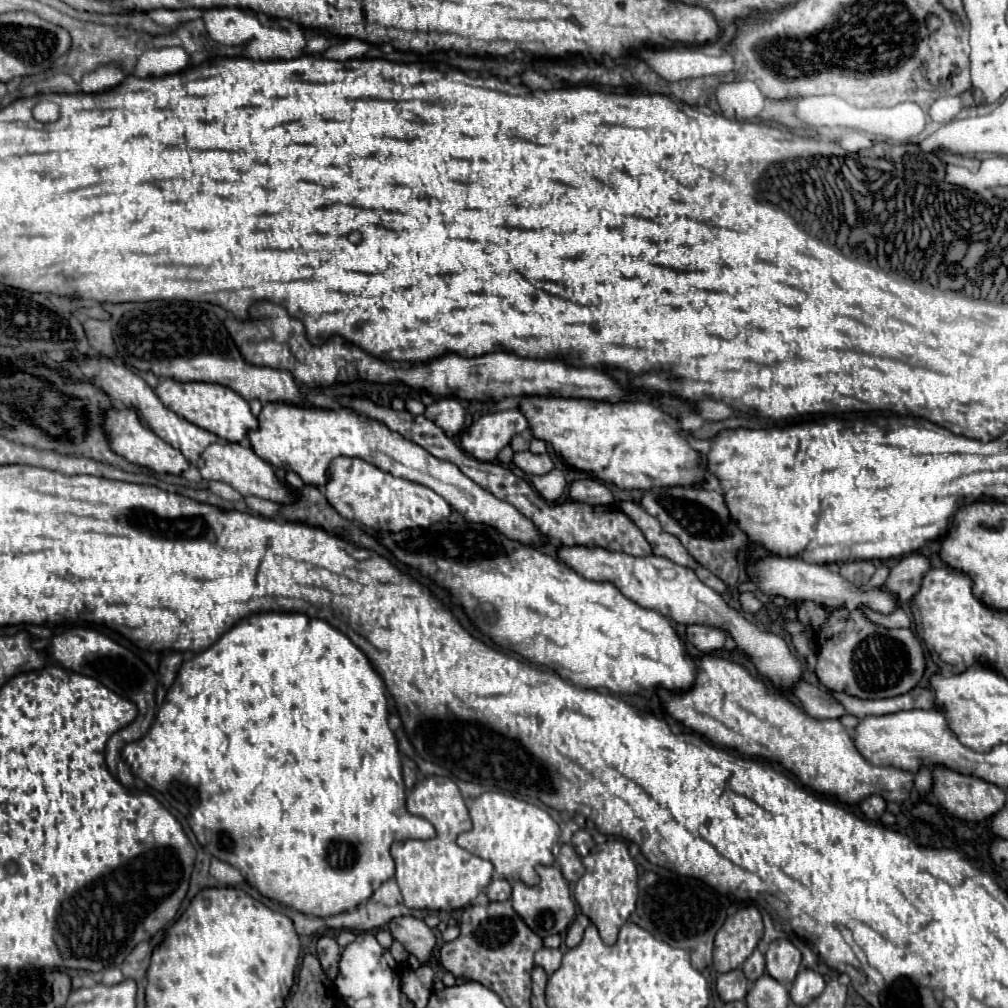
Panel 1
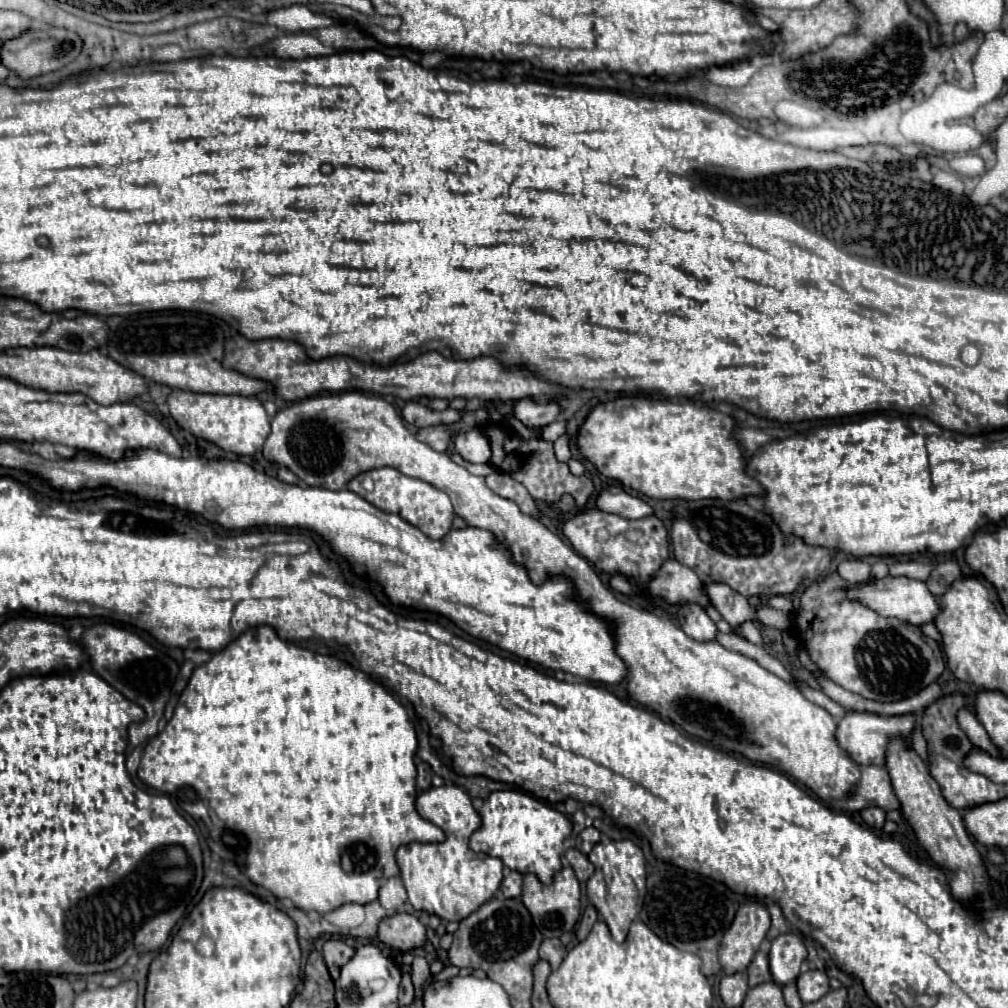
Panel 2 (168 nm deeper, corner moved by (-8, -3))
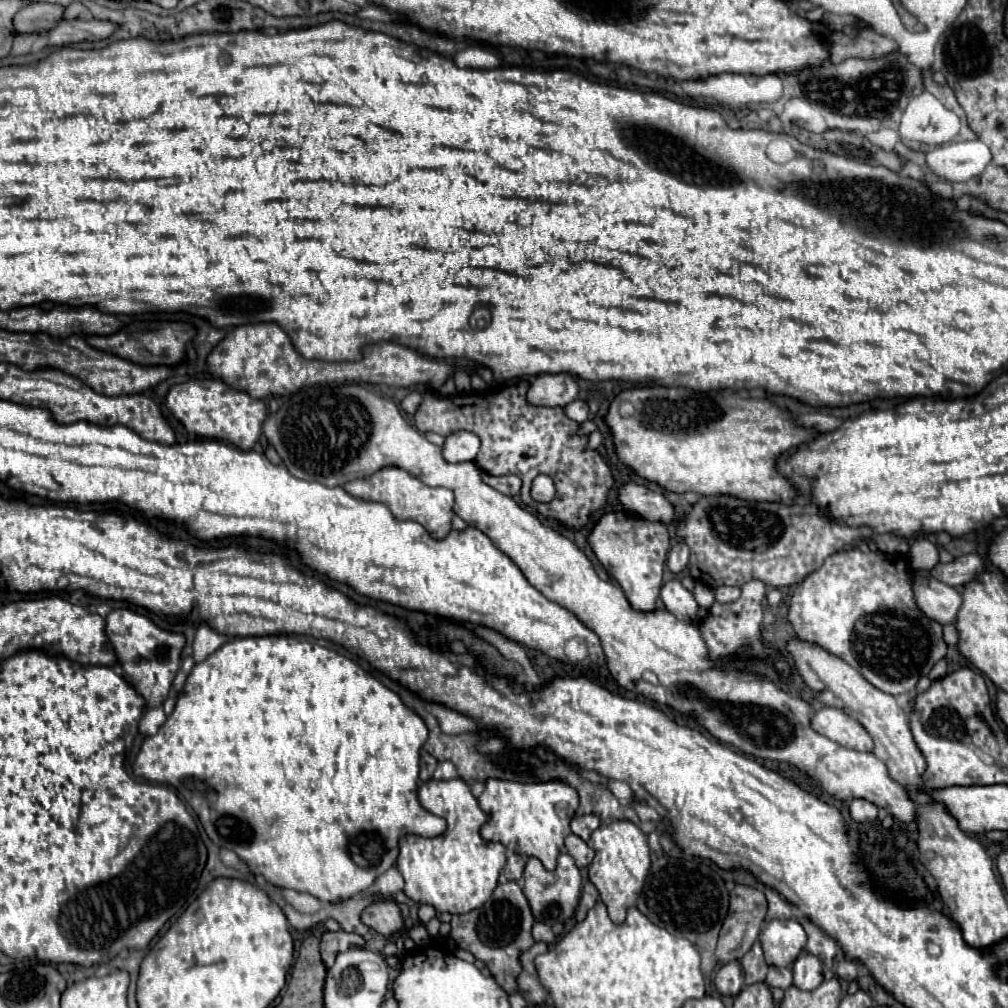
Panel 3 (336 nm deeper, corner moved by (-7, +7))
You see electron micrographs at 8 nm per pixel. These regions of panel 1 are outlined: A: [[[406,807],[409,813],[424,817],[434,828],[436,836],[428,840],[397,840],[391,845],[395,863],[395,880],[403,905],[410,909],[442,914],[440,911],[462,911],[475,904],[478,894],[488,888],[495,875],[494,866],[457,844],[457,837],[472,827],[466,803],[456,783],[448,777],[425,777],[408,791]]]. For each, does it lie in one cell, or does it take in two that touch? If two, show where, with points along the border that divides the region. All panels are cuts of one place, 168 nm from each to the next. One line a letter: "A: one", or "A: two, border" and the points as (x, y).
A: one

